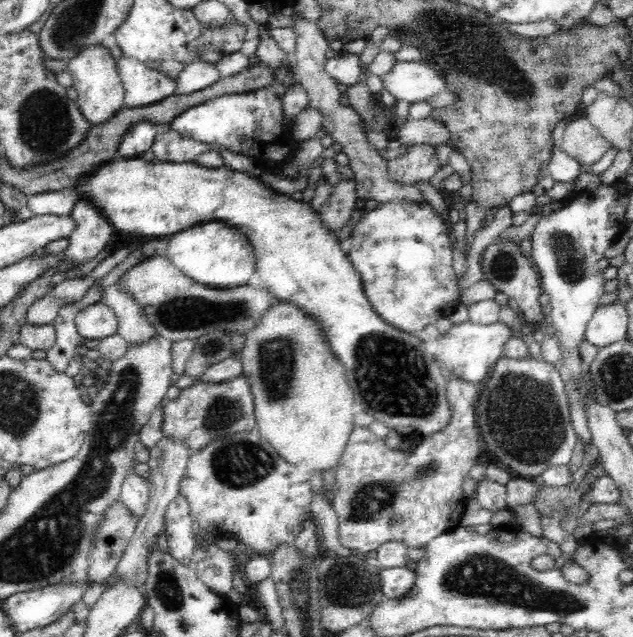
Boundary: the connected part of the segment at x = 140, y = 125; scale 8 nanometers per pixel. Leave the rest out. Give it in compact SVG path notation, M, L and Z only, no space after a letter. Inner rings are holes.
M141 119L130 126L119 143L117 152L127 159L140 158L141 152L149 150L158 128L153 123Z

